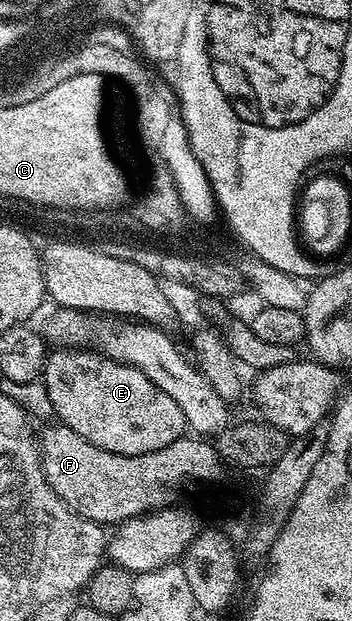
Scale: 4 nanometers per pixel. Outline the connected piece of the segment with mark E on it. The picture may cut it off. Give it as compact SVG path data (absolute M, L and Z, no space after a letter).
M55 350L48 355L41 377L41 384L47 387L47 400L56 412L58 423L69 426L85 442L93 442L101 450L109 450L109 454L122 456L140 456L161 450L184 435L185 425L181 406L165 394L141 370L130 368L127 364L118 364L116 360L106 360L95 352L86 350Z

